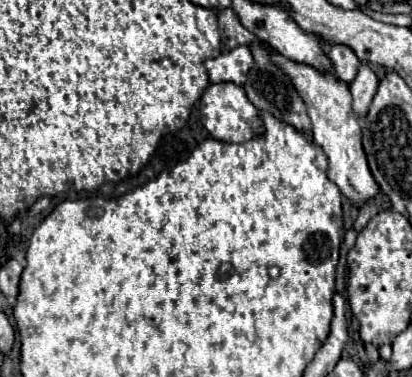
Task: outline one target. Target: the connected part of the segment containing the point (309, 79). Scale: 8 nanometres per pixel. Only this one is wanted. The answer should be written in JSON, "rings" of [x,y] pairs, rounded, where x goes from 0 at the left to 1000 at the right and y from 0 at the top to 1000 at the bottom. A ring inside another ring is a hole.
{"rings":[[[658,130],[658,146],[663,146],[663,162],[711,210],[716,236],[726,241],[731,263],[745,279],[745,300],[760,332],[760,374],[779,385],[799,427],[794,469],[823,496],[833,523],[857,538],[857,549],[876,554],[896,528],[910,528],[920,517],[920,491],[910,485],[891,438],[891,416],[876,385],[876,321],[852,284],[847,231],[837,231],[833,220],[818,220],[808,199],[784,199],[750,172],[711,167],[682,151],[677,141],[667,141],[663,130]]]}

